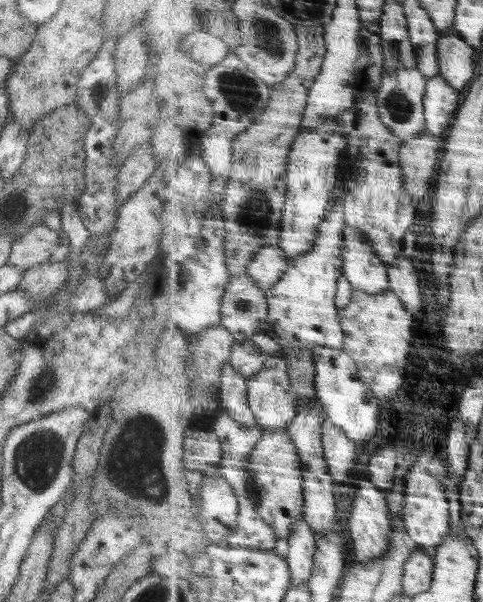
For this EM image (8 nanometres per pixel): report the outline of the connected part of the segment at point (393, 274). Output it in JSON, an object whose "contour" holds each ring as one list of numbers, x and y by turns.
{"contour":[[401,253,397,262,388,265,390,274,390,290,396,292,401,300,407,304,408,309,413,314,423,311,423,288,421,280,417,274,417,268,413,262,407,258,405,253]]}

